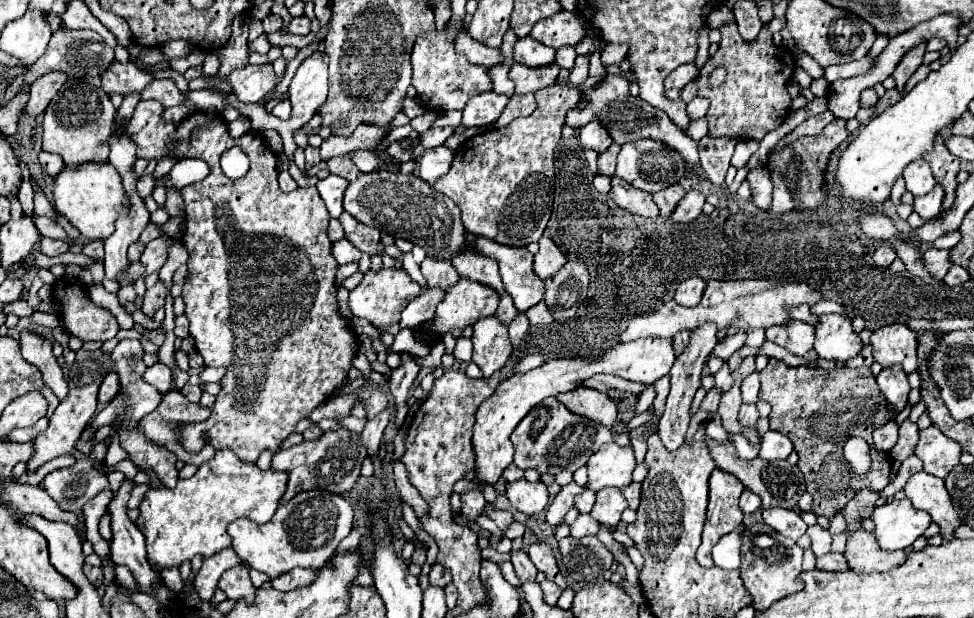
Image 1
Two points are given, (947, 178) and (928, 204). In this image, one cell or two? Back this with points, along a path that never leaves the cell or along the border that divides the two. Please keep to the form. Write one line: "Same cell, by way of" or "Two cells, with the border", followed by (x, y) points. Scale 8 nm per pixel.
Two cells, with the border (935, 184), (940, 184), (941, 188), (944, 188), (944, 200), (941, 202), (941, 209), (938, 214), (938, 217)

